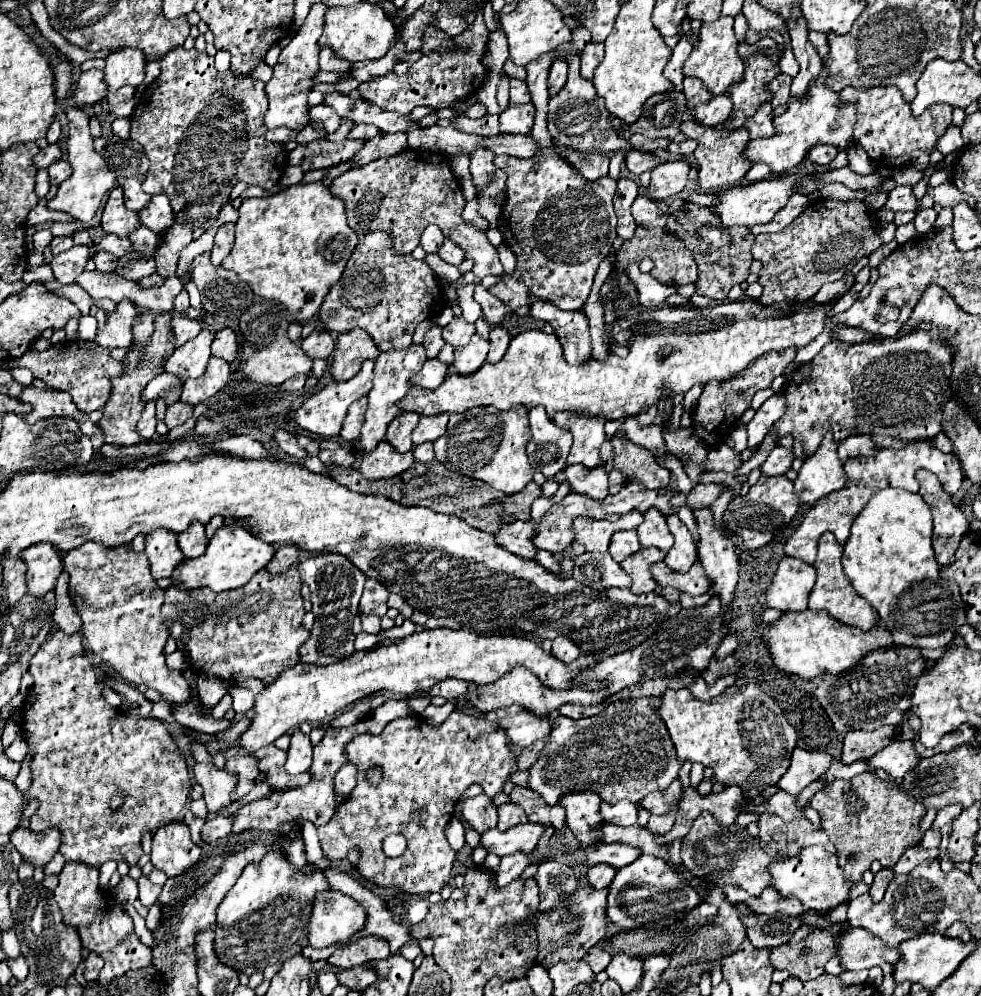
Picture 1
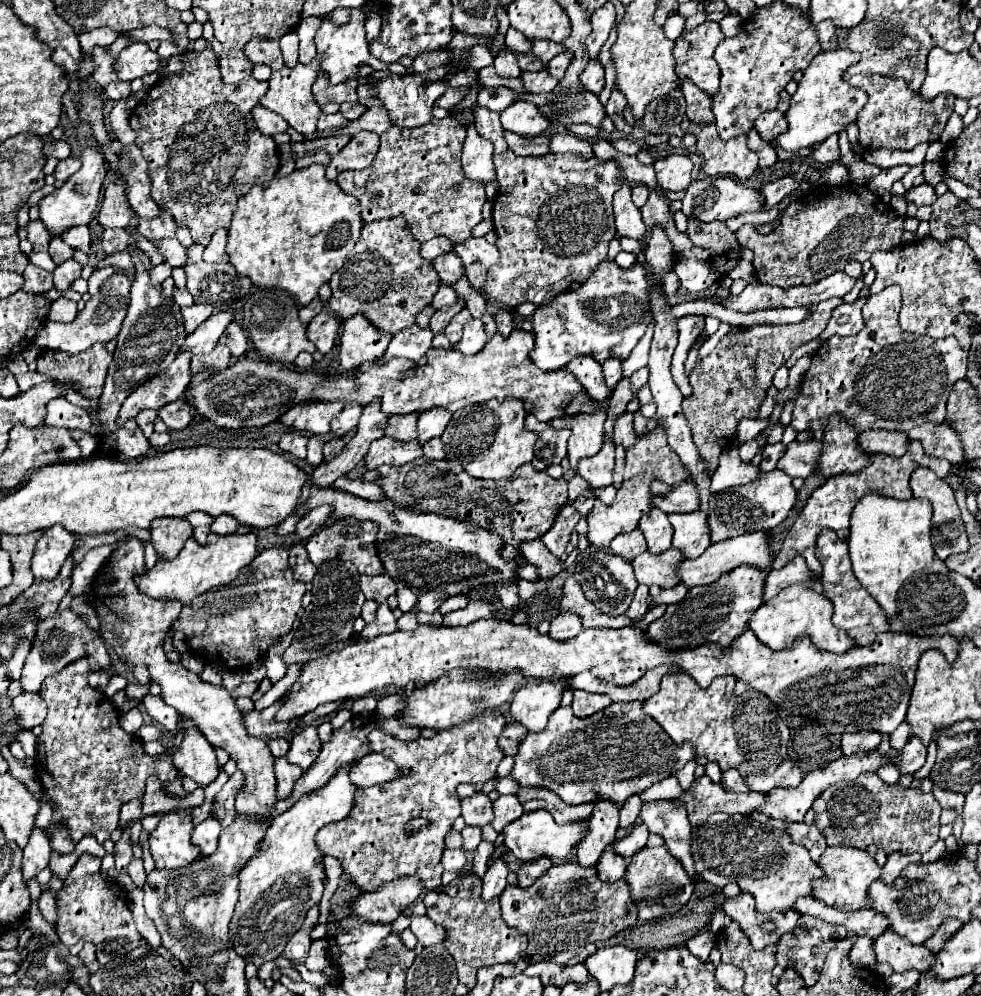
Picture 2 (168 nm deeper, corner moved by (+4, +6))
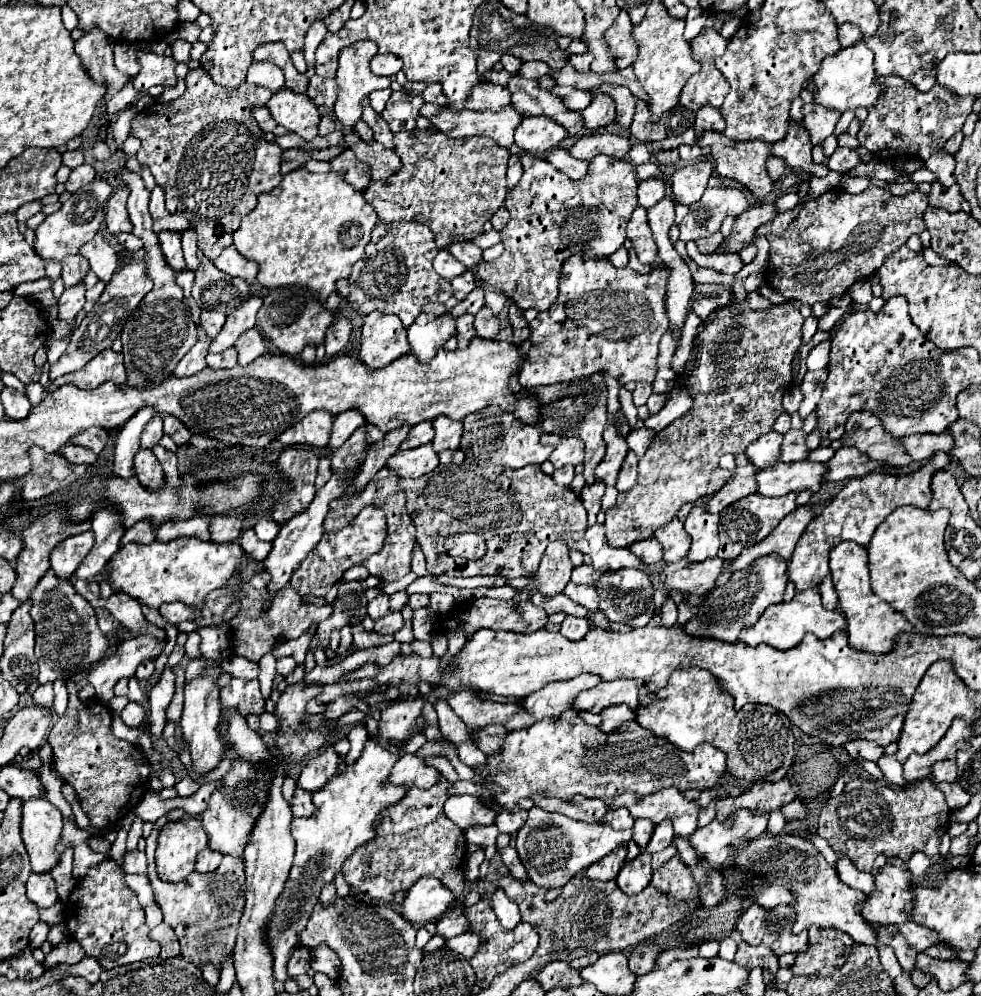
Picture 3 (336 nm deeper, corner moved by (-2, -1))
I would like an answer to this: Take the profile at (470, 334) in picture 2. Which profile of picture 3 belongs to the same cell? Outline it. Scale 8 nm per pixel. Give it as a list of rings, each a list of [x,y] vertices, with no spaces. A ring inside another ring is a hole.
[[[484,306],[474,318],[474,330],[478,338],[494,338],[500,332],[500,320]]]

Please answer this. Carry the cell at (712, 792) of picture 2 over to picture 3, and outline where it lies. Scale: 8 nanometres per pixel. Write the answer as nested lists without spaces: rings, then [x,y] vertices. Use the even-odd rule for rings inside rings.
[[[664,788],[662,792],[636,798],[626,792],[626,796],[614,796],[614,800],[606,800],[610,810],[626,806],[634,818],[648,818],[654,824],[662,820],[670,820],[674,826],[674,834],[692,836],[698,830],[698,814],[700,804],[696,800],[688,800],[676,788]]]

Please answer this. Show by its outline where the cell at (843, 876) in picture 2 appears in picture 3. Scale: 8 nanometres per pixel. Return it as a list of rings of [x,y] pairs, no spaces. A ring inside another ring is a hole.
[[[886,864],[874,876],[874,890],[862,902],[862,916],[870,922],[898,924],[908,922],[910,912],[910,874],[898,866]]]

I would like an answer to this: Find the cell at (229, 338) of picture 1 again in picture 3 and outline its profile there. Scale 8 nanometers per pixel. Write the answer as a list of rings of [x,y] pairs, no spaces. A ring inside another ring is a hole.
[[[252,328],[248,332],[244,332],[238,340],[236,340],[236,350],[238,350],[238,364],[246,366],[250,364],[254,358],[262,356],[266,352],[266,344],[264,344],[264,338],[262,334]]]

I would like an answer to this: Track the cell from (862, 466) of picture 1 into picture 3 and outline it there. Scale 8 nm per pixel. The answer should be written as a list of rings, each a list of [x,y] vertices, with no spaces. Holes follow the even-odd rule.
[[[936,452],[920,470],[910,472],[906,476],[886,474],[886,472],[870,472],[864,478],[852,478],[838,496],[818,514],[802,534],[800,542],[794,548],[794,554],[788,562],[788,578],[794,582],[796,590],[806,590],[816,586],[822,594],[822,602],[826,608],[836,610],[836,590],[832,586],[828,554],[830,548],[842,540],[852,540],[860,546],[866,546],[874,534],[874,528],[898,506],[910,504],[916,508],[926,508],[930,502],[930,476],[938,470],[946,470],[950,464],[950,456],[946,452]]]

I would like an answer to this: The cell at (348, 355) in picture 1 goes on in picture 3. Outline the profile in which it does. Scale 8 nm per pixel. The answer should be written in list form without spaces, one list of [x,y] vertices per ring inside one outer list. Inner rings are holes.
[[[370,312],[364,318],[358,358],[370,370],[388,366],[392,360],[404,356],[410,350],[408,346],[406,328],[396,316]]]

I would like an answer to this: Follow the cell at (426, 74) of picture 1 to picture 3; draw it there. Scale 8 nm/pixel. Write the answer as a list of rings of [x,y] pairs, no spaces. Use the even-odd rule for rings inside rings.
[[[392,92],[382,118],[388,122],[392,132],[402,132],[402,130],[414,130],[416,128],[416,118],[420,116],[420,108],[426,102],[422,96],[416,96],[412,100],[406,98],[406,92]]]

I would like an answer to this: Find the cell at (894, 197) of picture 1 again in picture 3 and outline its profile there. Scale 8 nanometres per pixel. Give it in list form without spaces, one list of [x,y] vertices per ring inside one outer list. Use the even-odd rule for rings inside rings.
[[[934,182],[932,190],[928,194],[928,204],[932,208],[942,208],[948,212],[958,212],[960,200],[962,200],[962,194],[960,194],[960,188],[956,184],[952,184],[948,190],[944,190],[938,182]]]

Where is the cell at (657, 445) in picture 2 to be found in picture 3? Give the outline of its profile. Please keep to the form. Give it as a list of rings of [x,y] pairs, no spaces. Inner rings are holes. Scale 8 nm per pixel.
[[[736,302],[724,306],[718,318],[706,326],[698,328],[698,354],[688,378],[688,386],[694,394],[694,406],[678,420],[660,430],[646,454],[638,460],[638,482],[630,492],[618,496],[616,506],[606,510],[606,540],[610,548],[628,548],[632,542],[650,538],[660,526],[666,526],[686,502],[696,502],[698,498],[718,492],[730,478],[730,470],[722,470],[718,460],[722,454],[740,454],[744,448],[758,440],[762,434],[770,432],[774,420],[784,412],[782,396],[792,380],[792,360],[796,350],[802,346],[802,316],[800,310],[792,306],[774,306],[764,312],[750,312],[748,306],[738,306]]]

